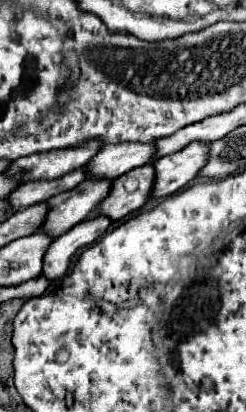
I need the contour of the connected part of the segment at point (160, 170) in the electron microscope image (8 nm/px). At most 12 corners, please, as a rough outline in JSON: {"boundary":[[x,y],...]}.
{"boundary":[[190,143],[154,165],[152,197],[168,197],[198,177],[208,143]]}

